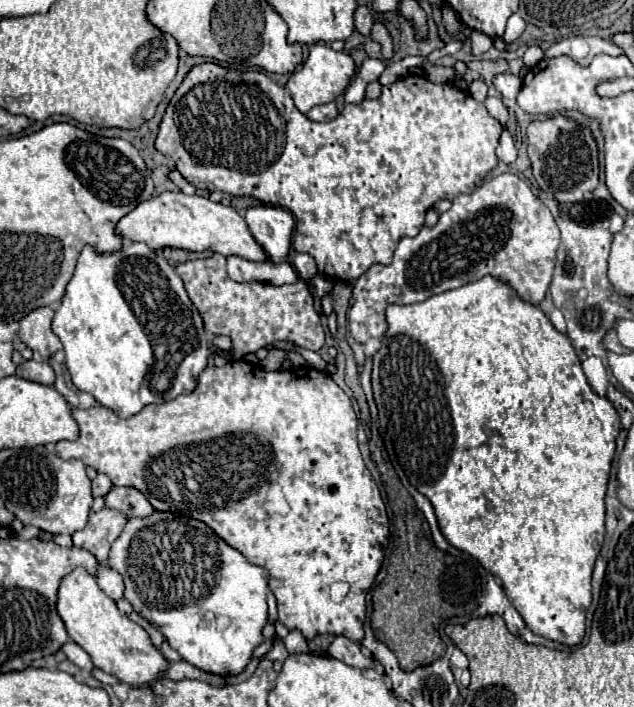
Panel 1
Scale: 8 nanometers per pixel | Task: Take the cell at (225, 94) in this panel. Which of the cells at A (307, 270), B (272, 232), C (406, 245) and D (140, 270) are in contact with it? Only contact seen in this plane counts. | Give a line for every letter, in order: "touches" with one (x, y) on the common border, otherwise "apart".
A: touches (311, 257)
B: touches (292, 216)
C: touches (392, 255)
D: apart

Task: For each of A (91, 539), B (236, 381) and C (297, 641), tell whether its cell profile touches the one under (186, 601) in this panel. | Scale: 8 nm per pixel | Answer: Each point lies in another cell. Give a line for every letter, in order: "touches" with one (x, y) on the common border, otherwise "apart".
A: touches (115, 540)
B: touches (223, 541)
C: apart

